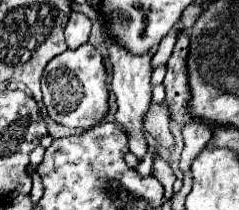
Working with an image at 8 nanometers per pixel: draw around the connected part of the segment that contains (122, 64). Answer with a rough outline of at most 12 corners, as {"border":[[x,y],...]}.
{"border":[[109,43],[115,119],[143,159],[151,55]]}

